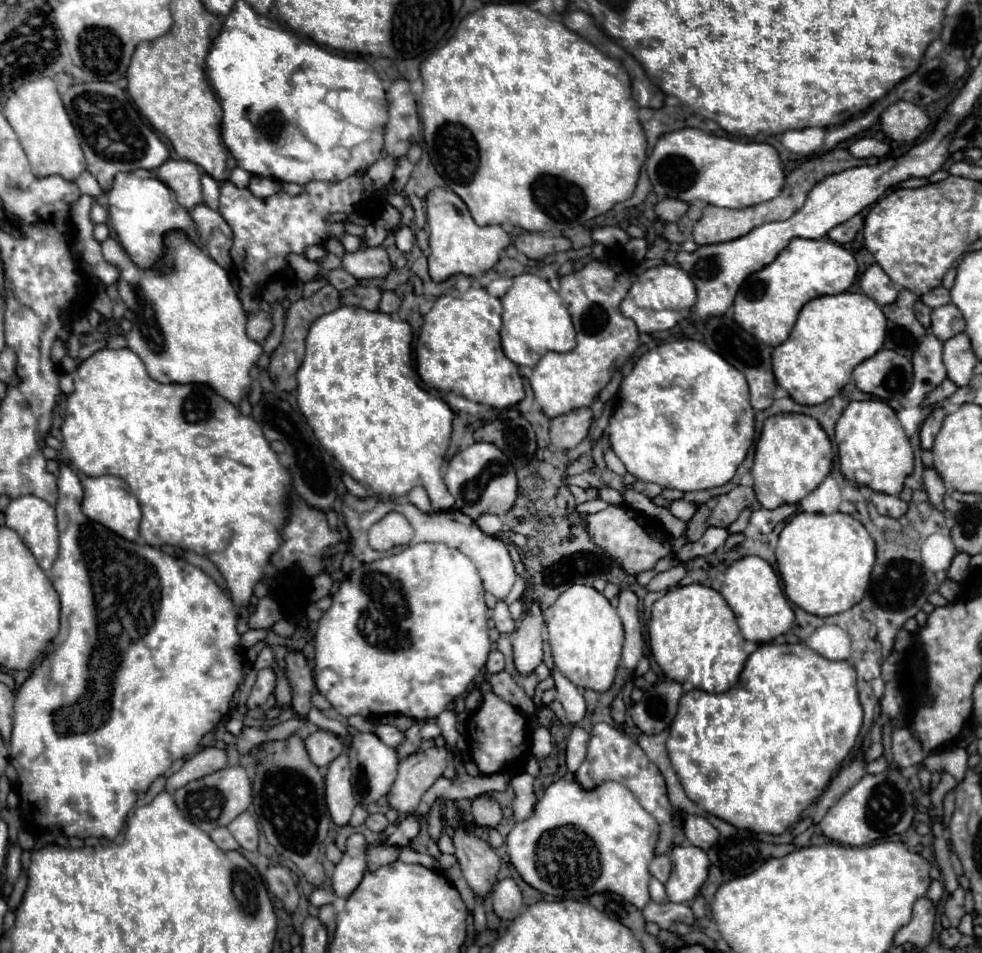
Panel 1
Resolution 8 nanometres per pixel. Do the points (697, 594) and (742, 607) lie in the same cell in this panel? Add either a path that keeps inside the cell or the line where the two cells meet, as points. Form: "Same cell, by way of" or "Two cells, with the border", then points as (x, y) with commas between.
Two cells, with the border (719, 591), (725, 598), (725, 601), (727, 601), (731, 611), (735, 614), (740, 634), (743, 634), (747, 641), (759, 644)

